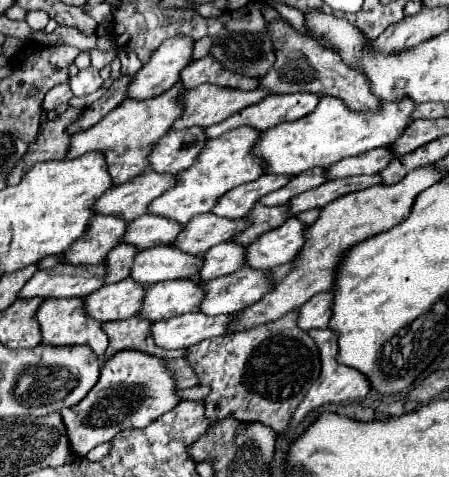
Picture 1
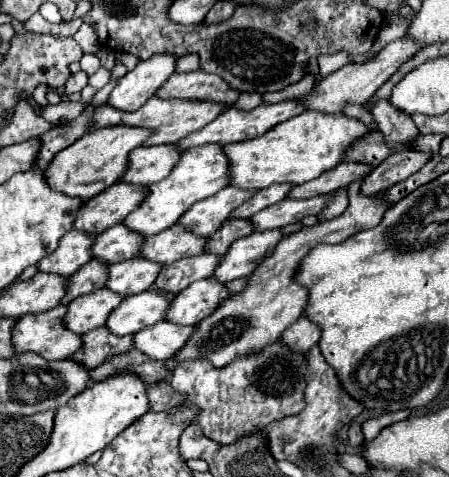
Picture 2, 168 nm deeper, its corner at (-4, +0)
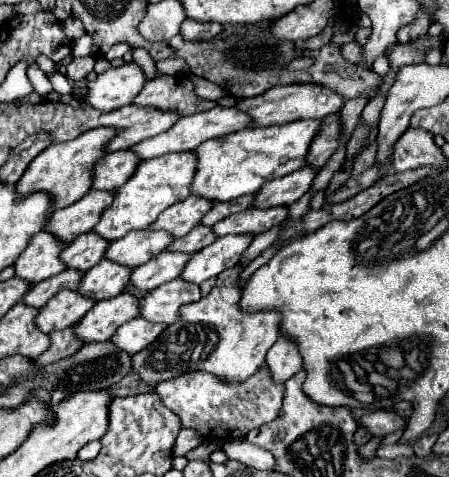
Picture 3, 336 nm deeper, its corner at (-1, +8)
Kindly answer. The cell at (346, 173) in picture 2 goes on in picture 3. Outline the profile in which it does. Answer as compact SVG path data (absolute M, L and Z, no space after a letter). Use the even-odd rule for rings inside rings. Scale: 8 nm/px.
M304 166L288 176L270 180L256 192L254 208L272 208L272 206L290 206L296 202L310 186L318 170L314 166Z

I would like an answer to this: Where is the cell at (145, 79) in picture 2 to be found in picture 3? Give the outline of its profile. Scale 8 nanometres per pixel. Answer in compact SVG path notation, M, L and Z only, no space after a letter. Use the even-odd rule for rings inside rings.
M126 62L118 68L110 68L98 74L94 82L88 82L86 102L92 108L104 110L104 112L116 110L120 106L132 104L132 100L144 88L144 82L146 82L144 70L136 62Z

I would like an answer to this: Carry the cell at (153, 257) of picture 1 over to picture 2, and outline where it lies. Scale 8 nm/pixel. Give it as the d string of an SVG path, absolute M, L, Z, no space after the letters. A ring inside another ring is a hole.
M131 258L125 262L117 262L109 266L105 288L111 288L111 292L121 294L123 298L139 294L153 286L159 270L161 270L159 264L143 260L143 258Z

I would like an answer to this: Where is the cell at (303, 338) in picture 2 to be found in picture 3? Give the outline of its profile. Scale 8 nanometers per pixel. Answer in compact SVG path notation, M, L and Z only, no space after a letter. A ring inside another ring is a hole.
M280 336L276 344L266 354L266 366L270 368L274 380L286 382L302 368L302 356L298 352L298 344L294 344L288 336Z

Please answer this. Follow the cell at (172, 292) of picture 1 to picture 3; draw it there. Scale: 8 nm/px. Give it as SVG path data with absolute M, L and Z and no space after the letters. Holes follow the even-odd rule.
M122 292L116 298L96 302L94 308L78 322L76 334L84 342L110 340L118 326L130 322L138 314L140 314L140 298L130 292Z

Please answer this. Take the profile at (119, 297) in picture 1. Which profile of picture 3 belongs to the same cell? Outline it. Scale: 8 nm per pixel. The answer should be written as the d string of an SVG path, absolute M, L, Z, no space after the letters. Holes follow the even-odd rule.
M76 290L58 292L38 314L38 328L46 334L78 324L82 316L96 304L94 298L86 298Z

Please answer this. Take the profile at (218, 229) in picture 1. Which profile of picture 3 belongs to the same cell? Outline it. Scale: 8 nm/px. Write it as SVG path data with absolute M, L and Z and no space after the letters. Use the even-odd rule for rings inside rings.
M132 230L124 238L112 240L106 258L124 266L140 266L164 252L176 238L166 230Z

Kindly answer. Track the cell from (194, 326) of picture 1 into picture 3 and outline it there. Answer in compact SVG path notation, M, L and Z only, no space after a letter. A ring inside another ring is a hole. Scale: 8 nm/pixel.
M138 316L138 318L122 324L116 330L116 334L112 336L112 342L118 344L128 354L136 354L136 352L144 350L148 344L152 344L166 328L168 328L166 324L148 322L142 316Z

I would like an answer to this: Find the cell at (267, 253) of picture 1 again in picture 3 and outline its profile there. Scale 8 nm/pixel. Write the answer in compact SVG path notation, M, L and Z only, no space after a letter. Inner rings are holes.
M232 234L218 238L214 244L192 254L192 260L182 272L182 278L194 284L202 284L212 276L218 276L224 268L232 268L232 264L240 262L242 252L250 246L252 238L252 234Z

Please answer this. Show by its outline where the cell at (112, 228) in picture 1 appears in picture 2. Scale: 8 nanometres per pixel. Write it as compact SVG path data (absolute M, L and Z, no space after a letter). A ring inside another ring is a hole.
M71 230L63 240L59 240L59 248L39 260L39 272L51 272L57 276L73 276L83 264L91 260L91 244L95 236L87 236L85 232Z

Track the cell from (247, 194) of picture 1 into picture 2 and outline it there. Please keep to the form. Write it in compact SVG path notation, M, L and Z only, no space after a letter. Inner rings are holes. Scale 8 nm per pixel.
M227 186L219 194L193 204L191 210L187 210L183 214L183 220L179 220L179 224L183 228L189 228L189 232L193 232L197 236L201 234L203 238L207 238L229 218L229 214L237 206L241 206L253 194L255 192L245 192L245 190L237 190L233 186Z

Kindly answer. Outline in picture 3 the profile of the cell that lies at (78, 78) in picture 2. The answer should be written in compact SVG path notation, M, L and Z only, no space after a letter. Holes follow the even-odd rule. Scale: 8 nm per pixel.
M84 56L84 58L74 58L68 66L66 66L66 76L72 82L82 82L86 78L88 72L92 72L94 68L94 58L92 56Z

